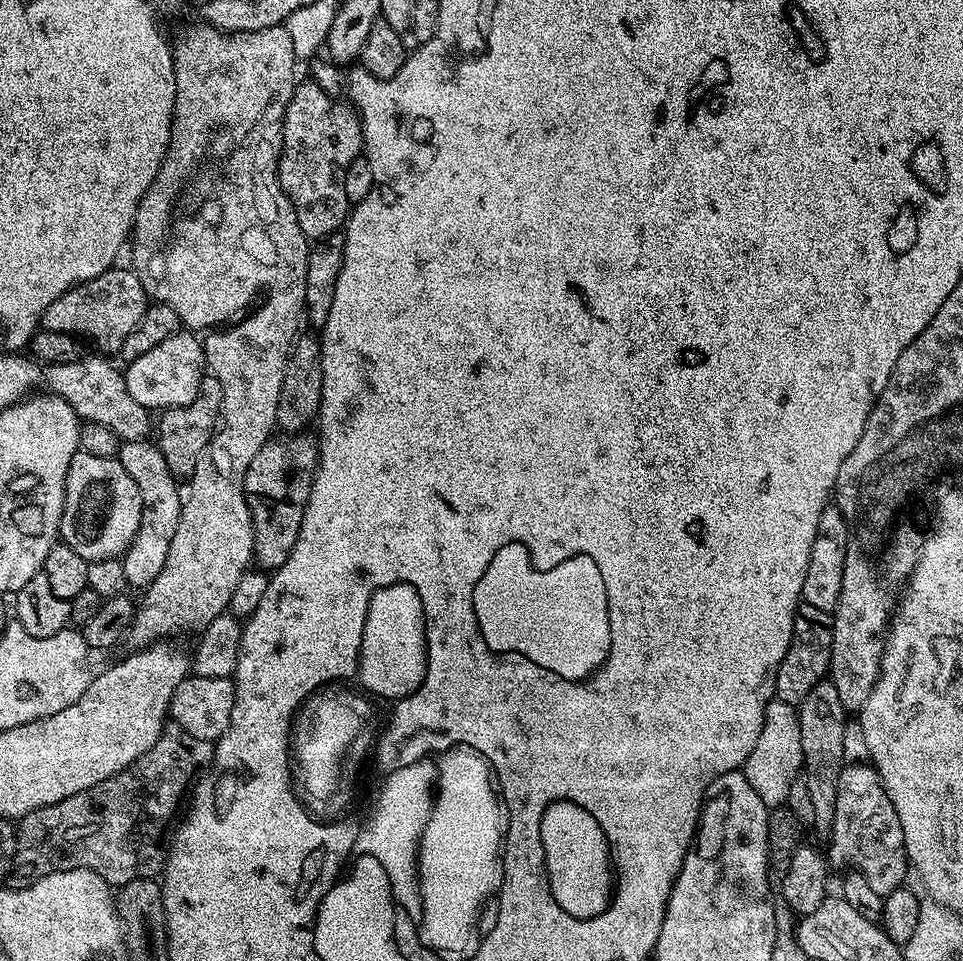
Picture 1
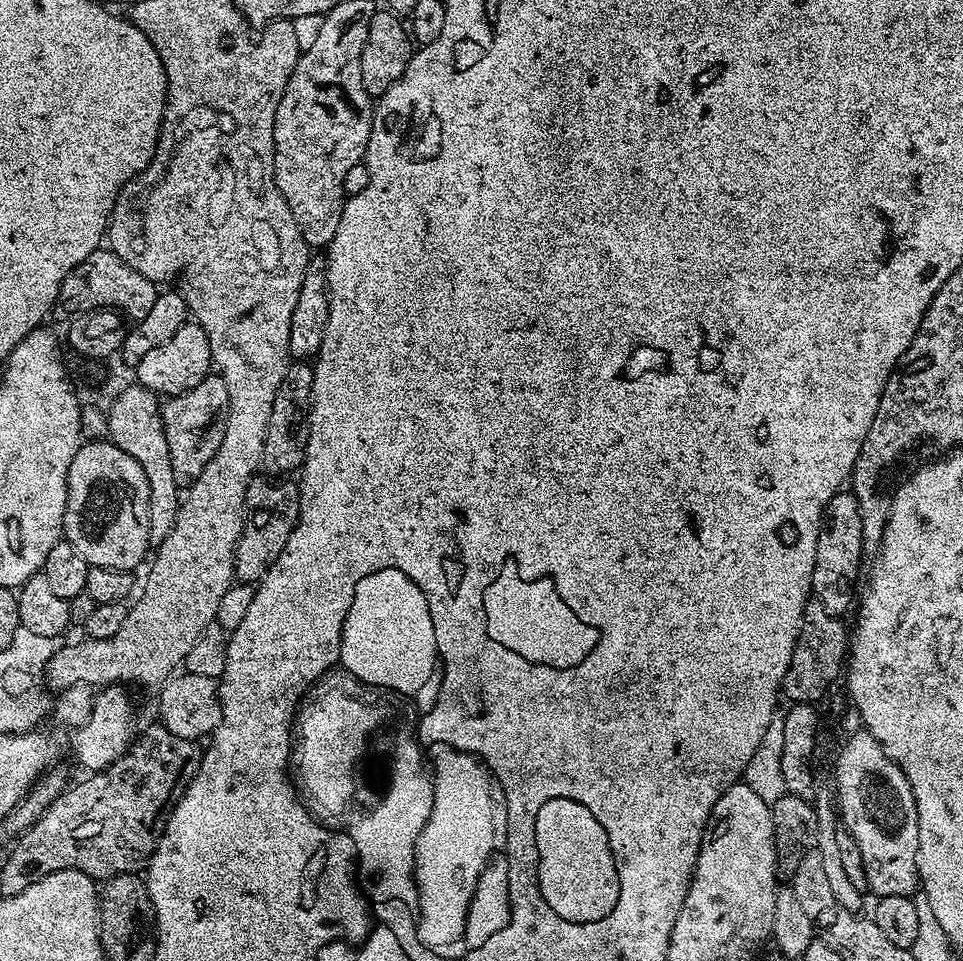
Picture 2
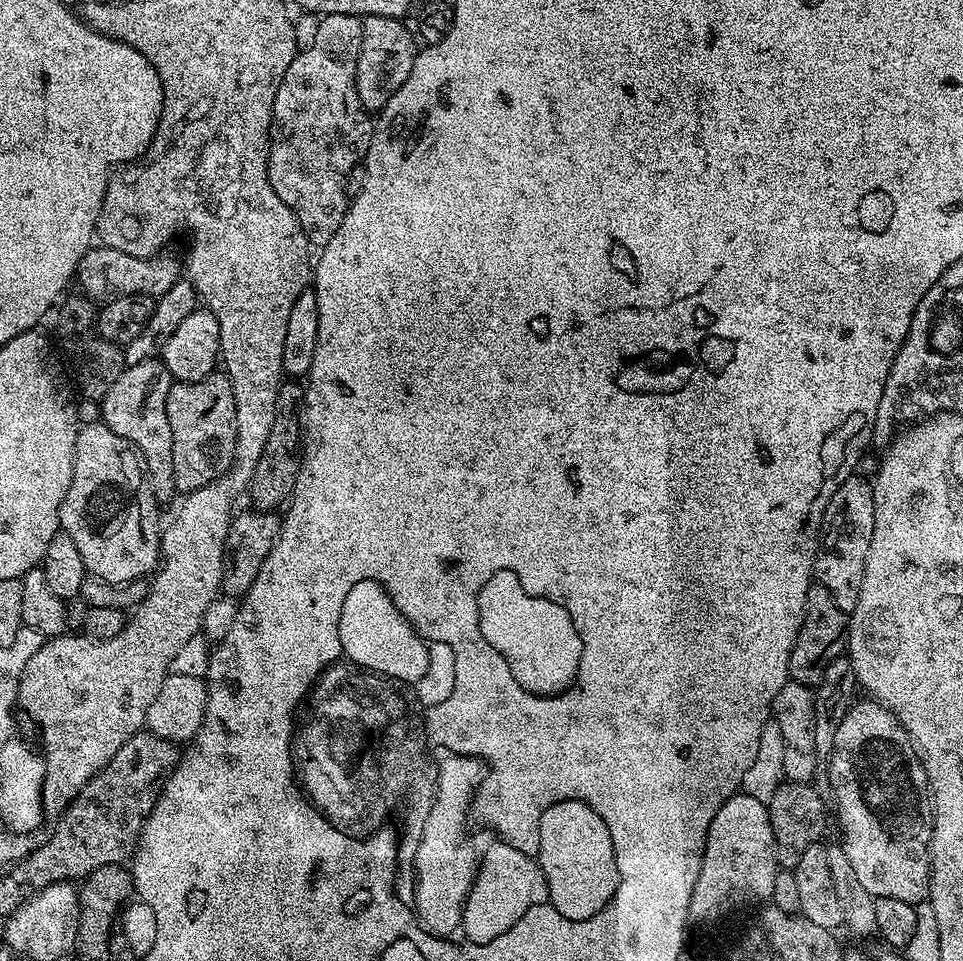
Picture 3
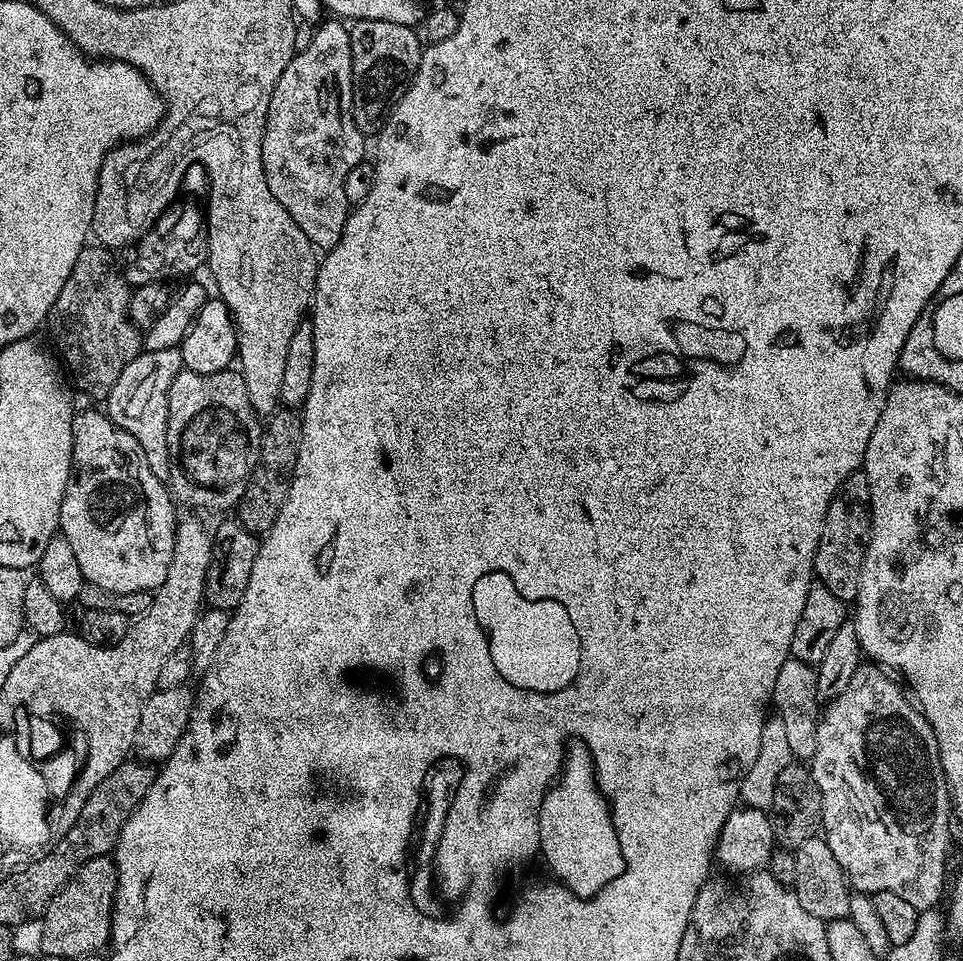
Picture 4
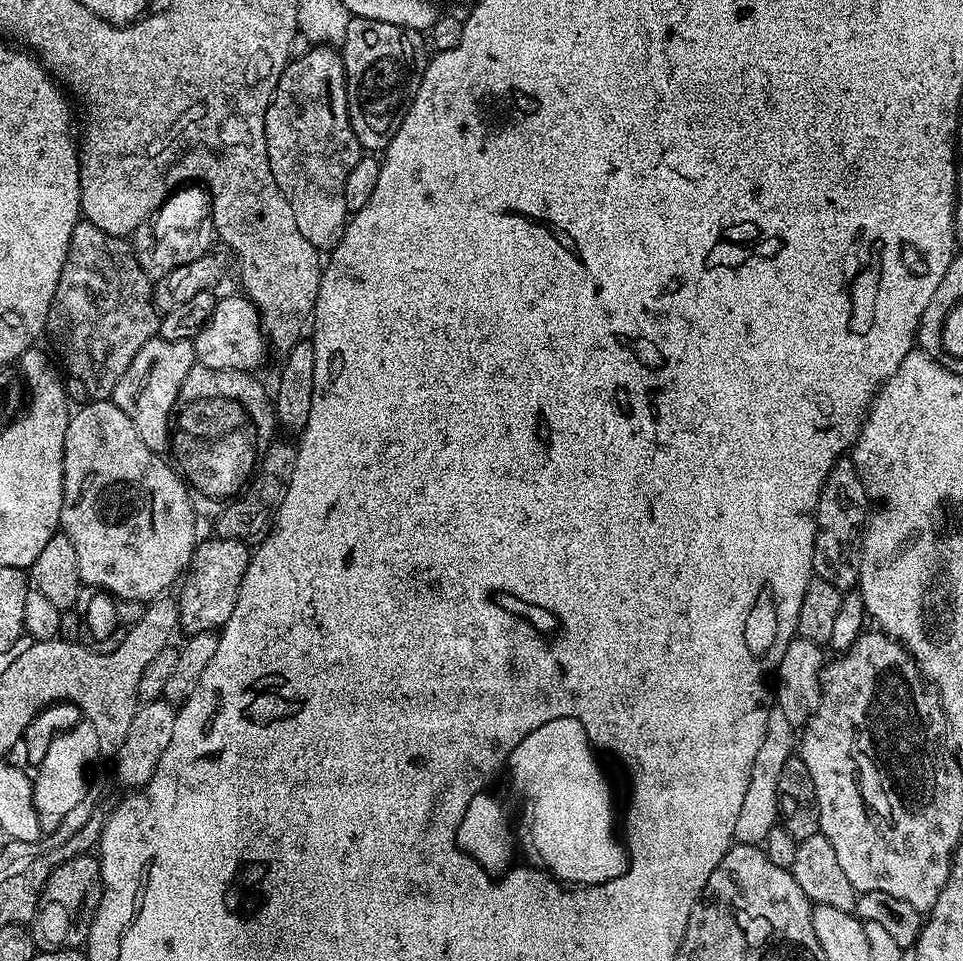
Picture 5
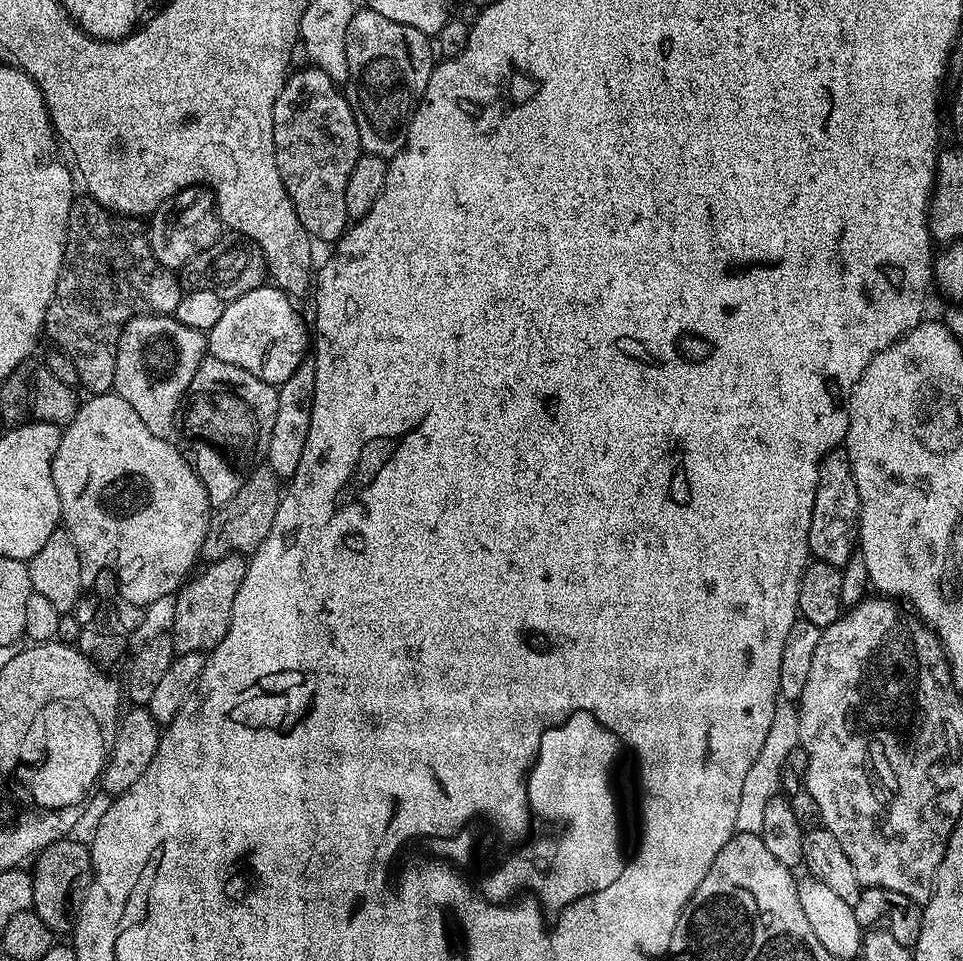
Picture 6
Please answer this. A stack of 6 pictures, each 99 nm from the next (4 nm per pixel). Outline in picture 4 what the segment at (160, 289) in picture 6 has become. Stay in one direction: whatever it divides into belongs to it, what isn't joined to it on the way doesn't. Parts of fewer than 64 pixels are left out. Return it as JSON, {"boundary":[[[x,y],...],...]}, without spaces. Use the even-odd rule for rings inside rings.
{"boundary":[[[86,246],[78,254],[78,262],[74,262],[74,270],[70,270],[70,278],[62,286],[62,294],[54,302],[48,313],[47,327],[52,327],[52,336],[56,339],[55,351],[59,359],[66,365],[67,371],[72,371],[71,379],[76,379],[75,387],[79,391],[92,396],[93,401],[103,401],[110,394],[114,382],[118,382],[118,374],[126,370],[126,366],[139,356],[142,351],[142,332],[128,319],[128,297],[130,284],[123,275],[116,273],[112,265],[113,253],[103,246]]]}

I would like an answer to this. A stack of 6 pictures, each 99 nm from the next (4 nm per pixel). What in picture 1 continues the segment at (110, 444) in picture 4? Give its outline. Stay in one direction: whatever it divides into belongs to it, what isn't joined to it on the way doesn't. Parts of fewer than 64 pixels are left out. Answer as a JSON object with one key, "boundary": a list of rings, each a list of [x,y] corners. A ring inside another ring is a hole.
{"boundary":[[[76,451],[66,474],[64,513],[60,519],[59,539],[78,550],[78,554],[82,554],[82,558],[89,562],[115,560],[123,557],[124,551],[134,542],[134,534],[138,534],[138,522],[142,522],[142,494],[134,478],[130,478],[130,474],[122,470],[119,459],[98,458],[98,454]]]}

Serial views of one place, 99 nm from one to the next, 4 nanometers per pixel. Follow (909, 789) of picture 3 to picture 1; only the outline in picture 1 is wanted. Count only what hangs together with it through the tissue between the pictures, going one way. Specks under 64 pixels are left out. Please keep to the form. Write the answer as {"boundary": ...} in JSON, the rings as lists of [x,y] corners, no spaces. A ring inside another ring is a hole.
{"boundary":[[[849,763],[840,769],[834,822],[830,833],[832,849],[827,849],[826,856],[833,865],[848,864],[844,866],[851,866],[863,874],[866,882],[870,882],[870,887],[879,896],[885,897],[905,883],[910,865],[904,852],[902,822],[898,822],[898,810],[894,810],[894,802],[890,802],[876,769],[871,763],[863,763]]]}

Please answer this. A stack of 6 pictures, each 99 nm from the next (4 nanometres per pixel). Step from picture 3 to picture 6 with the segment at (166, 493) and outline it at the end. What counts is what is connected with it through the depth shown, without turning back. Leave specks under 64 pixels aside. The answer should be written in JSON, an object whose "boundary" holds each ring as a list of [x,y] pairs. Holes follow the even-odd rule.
{"boundary":[[[145,314],[134,316],[120,330],[120,345],[114,366],[114,391],[116,395],[126,398],[130,406],[142,418],[146,430],[163,440],[172,440],[172,427],[177,427],[178,413],[182,408],[182,401],[187,393],[190,382],[198,370],[198,366],[206,359],[208,342],[205,333],[194,330],[176,320],[172,314]]]}

